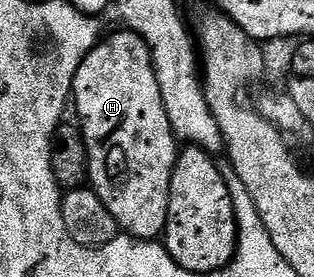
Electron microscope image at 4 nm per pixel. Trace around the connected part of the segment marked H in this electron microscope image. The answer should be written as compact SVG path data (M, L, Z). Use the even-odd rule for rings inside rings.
M122 30L115 32L111 37L100 39L95 45L95 49L80 62L78 70L75 71L73 81L73 112L79 115L77 119L78 127L83 134L85 150L87 151L87 174L90 187L101 198L105 204L105 210L113 214L113 218L119 223L120 229L126 235L134 236L137 240L158 241L167 231L167 215L169 214L169 198L171 197L171 179L173 178L173 169L175 161L179 159L180 149L177 147L177 139L171 132L169 118L165 114L165 106L161 102L161 90L157 86L157 74L151 61L151 47L146 44L135 32Z

